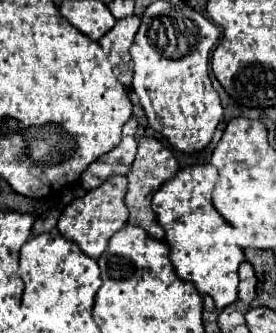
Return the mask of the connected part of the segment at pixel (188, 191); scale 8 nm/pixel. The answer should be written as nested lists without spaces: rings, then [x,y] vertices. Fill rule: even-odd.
[[[193,165],[179,169],[177,175],[165,181],[153,195],[153,211],[165,231],[165,241],[171,247],[171,263],[177,269],[177,275],[195,283],[201,295],[211,295],[215,305],[223,309],[237,299],[237,271],[245,257],[243,249],[237,247],[239,231],[231,223],[225,223],[211,203],[215,181],[217,169],[213,165]]]

